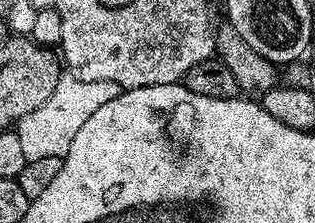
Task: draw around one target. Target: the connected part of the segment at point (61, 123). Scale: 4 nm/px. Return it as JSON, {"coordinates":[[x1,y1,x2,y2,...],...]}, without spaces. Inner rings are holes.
{"coordinates":[[73,75,59,76,56,87,36,111,21,117,16,122,16,132,20,135,20,143,24,150,24,159,35,161,36,159,63,158,72,147,72,139,76,139,76,131,84,127,86,120,90,118,99,107,104,107,116,95,124,92,116,83,92,83]]}

